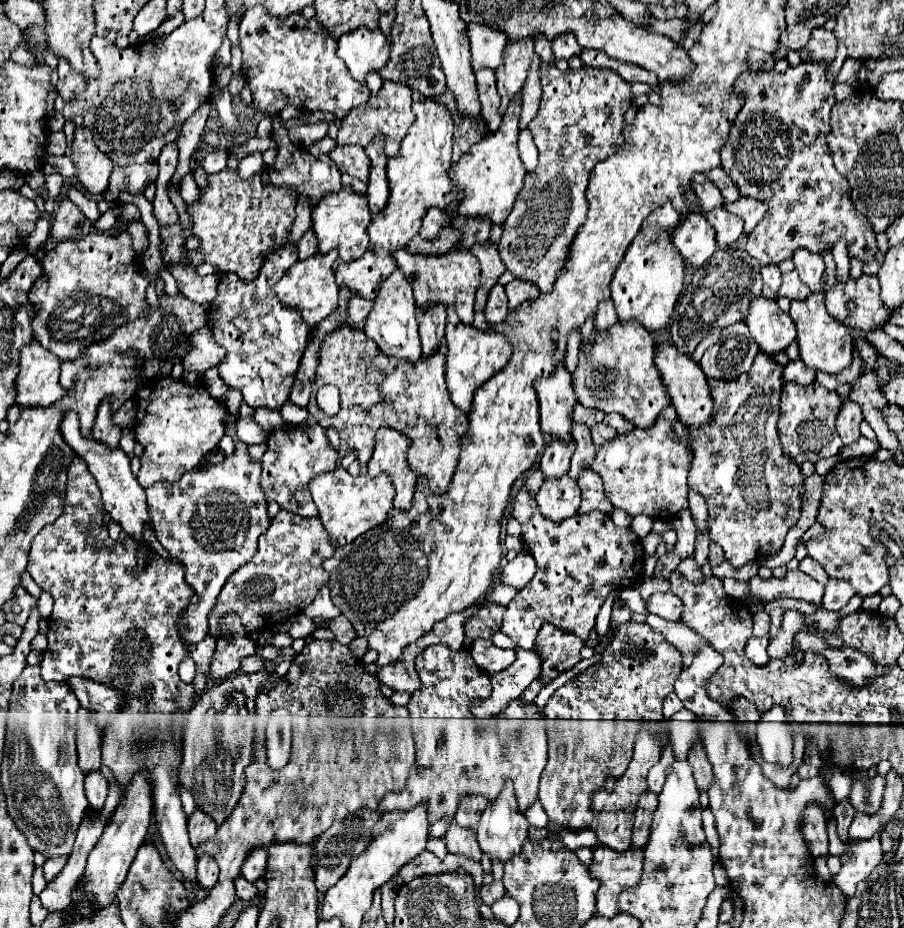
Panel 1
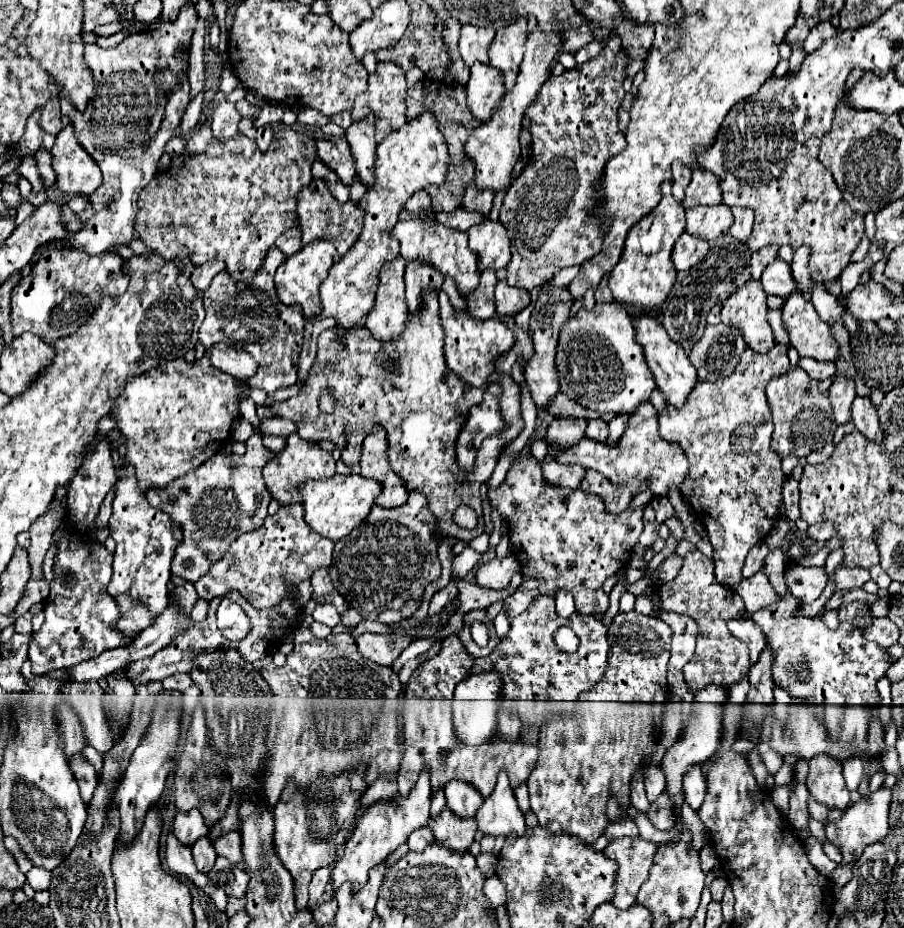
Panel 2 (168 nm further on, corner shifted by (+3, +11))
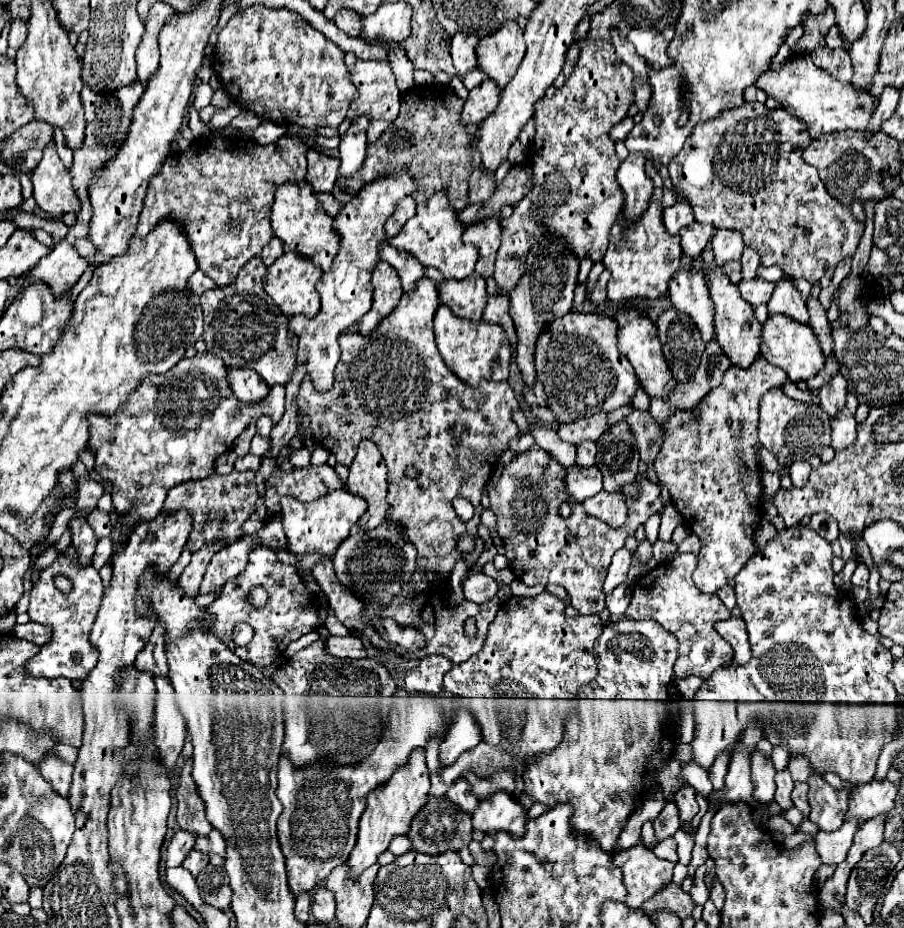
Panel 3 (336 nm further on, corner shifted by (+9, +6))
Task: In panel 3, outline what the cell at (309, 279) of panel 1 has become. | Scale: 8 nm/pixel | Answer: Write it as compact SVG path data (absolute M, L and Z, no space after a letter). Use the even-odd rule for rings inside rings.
M288 252L288 254L282 254L268 268L268 274L264 278L264 292L278 304L282 314L286 314L288 318L296 314L312 318L320 310L320 298L314 288L320 276L322 276L322 270L316 268L310 260L300 260L300 256L296 256L294 252Z

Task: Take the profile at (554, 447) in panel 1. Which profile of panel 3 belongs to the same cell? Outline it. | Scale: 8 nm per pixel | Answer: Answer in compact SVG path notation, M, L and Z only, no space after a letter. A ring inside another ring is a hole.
M600 412L594 414L590 418L578 420L574 424L564 424L558 428L558 434L562 440L572 442L572 444L580 444L584 440L598 440L606 430L610 428L608 424L608 414Z

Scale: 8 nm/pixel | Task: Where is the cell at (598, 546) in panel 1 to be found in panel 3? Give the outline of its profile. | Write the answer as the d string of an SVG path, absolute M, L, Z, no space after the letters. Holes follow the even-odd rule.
M532 446L530 450L516 454L512 458L510 464L506 464L502 468L502 474L496 482L496 486L490 490L490 508L496 514L496 528L498 534L502 538L504 550L506 550L506 558L510 560L510 570L516 576L526 576L532 574L536 576L538 582L554 582L554 584L562 584L566 588L566 592L572 596L572 606L578 610L578 614L600 614L606 608L606 594L602 590L608 566L610 566L610 558L616 550L620 550L624 546L624 540L634 534L634 530L644 522L642 518L650 518L652 514L660 512L664 508L664 502L660 498L660 486L654 484L648 474L642 474L638 478L638 498L632 498L628 494L622 492L624 502L628 506L628 520L622 528L608 528L604 522L596 520L594 516L588 516L586 510L582 508L580 502L570 502L570 496L564 488L564 478L566 478L566 468L560 466L552 456L548 456L548 452L544 452L538 446ZM570 502L572 514L568 518L560 516L560 504Z

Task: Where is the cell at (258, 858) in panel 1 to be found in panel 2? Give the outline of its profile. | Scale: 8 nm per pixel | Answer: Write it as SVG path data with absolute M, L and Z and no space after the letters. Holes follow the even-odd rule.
M230 831L230 835L226 835L226 839L216 839L214 841L214 847L216 847L216 853L226 857L230 863L240 863L244 861L242 857L242 837L238 831Z

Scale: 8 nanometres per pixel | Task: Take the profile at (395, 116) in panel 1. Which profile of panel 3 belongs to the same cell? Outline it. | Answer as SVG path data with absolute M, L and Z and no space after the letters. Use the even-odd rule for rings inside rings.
M358 60L350 68L350 80L358 88L358 98L352 100L350 110L348 110L348 118L356 120L360 114L370 116L370 126L368 126L366 134L368 134L368 142L374 142L384 132L384 128L388 128L388 124L392 120L396 120L396 116L400 112L400 90L396 86L394 74L392 74L388 62Z

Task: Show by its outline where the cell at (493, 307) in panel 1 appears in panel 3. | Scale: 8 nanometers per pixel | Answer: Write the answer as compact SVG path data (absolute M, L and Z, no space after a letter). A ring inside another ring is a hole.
M472 274L464 280L442 280L440 300L460 318L482 320L482 312L488 304L486 280L478 274Z

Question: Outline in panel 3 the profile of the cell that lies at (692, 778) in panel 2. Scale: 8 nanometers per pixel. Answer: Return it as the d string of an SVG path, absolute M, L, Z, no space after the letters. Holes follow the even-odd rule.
M684 786L676 796L674 802L678 804L678 812L680 812L680 822L688 822L698 814L698 804L696 804L696 792L692 786Z

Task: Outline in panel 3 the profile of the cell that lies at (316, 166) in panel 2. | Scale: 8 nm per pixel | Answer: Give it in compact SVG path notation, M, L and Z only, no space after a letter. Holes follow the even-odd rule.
M318 194L318 200L320 200L320 204L324 206L324 210L334 218L338 212L340 212L340 208L342 208L342 204L332 196L332 194Z

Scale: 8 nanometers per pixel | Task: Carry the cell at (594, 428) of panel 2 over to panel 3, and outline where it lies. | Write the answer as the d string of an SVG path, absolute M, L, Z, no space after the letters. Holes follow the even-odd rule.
M592 440L576 444L576 466L580 468L594 466L594 456L596 456L596 444Z

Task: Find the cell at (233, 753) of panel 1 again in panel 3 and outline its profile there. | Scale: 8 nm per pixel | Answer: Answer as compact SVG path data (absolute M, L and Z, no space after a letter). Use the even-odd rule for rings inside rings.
M186 760L180 772L180 786L176 790L176 800L178 800L176 820L182 830L196 832L198 836L206 836L212 830L212 826L206 820L204 802L200 800L200 796L196 796L196 784L190 772L192 772L192 762Z

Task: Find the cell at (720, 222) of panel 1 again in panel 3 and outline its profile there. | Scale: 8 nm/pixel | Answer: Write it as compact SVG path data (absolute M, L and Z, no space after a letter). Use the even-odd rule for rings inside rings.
M694 222L694 224L686 226L686 228L682 228L680 230L680 238L682 238L682 252L684 252L684 256L698 258L712 236L714 236L714 228L710 224Z

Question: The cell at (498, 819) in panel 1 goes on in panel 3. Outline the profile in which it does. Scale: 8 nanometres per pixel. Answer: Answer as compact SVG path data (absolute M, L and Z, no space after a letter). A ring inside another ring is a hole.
M496 792L486 800L480 800L472 814L474 828L492 834L504 830L512 836L524 836L528 810L510 794Z

